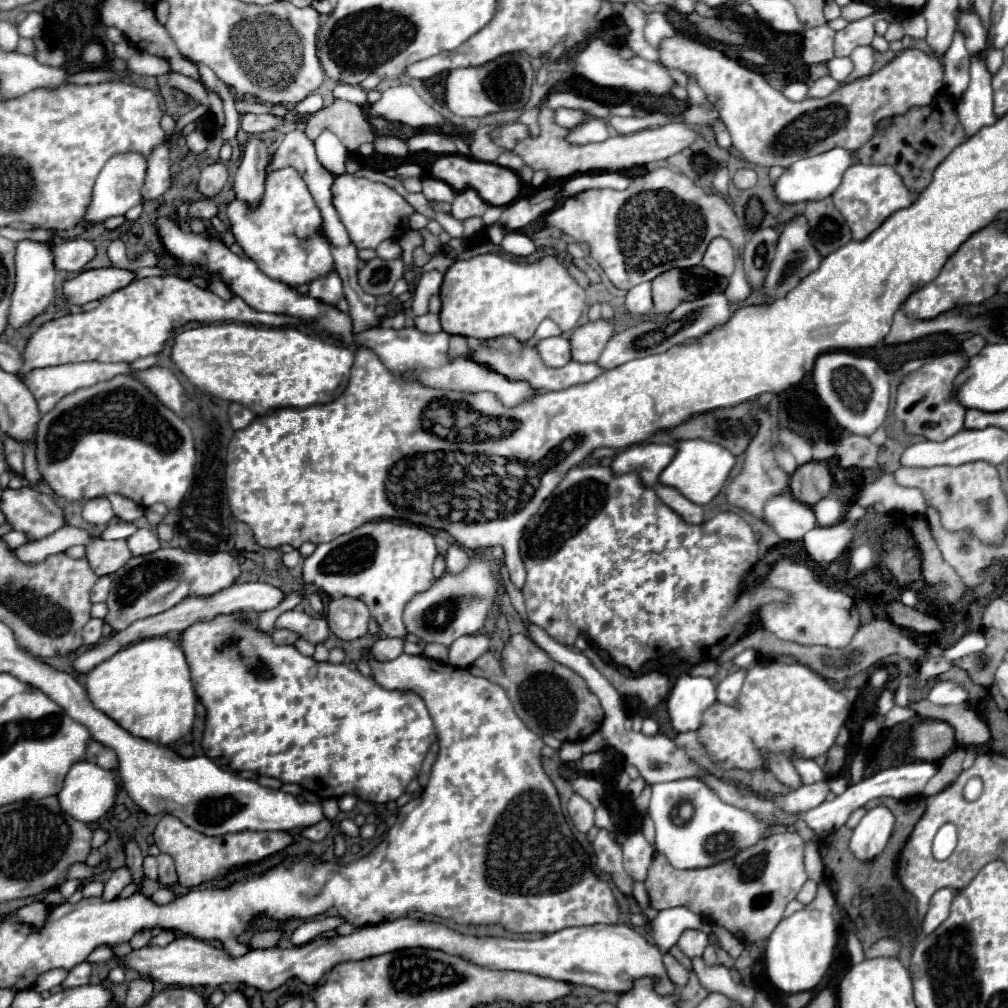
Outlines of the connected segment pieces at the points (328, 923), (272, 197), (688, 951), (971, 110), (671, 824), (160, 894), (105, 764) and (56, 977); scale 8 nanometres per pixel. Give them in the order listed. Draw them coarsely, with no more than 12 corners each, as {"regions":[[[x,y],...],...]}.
{"regions":[[[343,918],[309,920],[293,936],[293,944],[305,944],[321,932],[335,930]],[[297,170],[267,174],[261,206],[227,206],[237,244],[295,288],[333,270]],[[685,930],[677,942],[689,958],[703,956],[709,938],[701,930]],[[971,58],[971,82],[957,104],[969,138],[997,122],[991,74]],[[699,778],[653,784],[655,850],[707,868],[769,826]],[[159,888],[151,896],[157,906],[173,900],[171,888]],[[89,740],[87,762],[105,770],[117,768],[117,756],[111,748]],[[63,968],[49,970],[37,980],[35,990],[53,990],[65,978],[67,970]]]}

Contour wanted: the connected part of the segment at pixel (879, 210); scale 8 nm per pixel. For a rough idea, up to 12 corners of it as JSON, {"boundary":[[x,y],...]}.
{"boundary":[[855,162],[831,198],[863,240],[913,202],[893,168]]}

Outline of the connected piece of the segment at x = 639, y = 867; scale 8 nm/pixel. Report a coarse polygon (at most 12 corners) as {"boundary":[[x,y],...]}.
{"boundary":[[641,832],[623,842],[625,872],[643,882],[653,846]]}

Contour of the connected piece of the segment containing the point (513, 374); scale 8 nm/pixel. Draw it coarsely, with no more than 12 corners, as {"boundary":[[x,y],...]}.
{"boundary":[[511,336],[471,352],[511,380],[563,390],[603,374],[597,362],[545,368]]}

